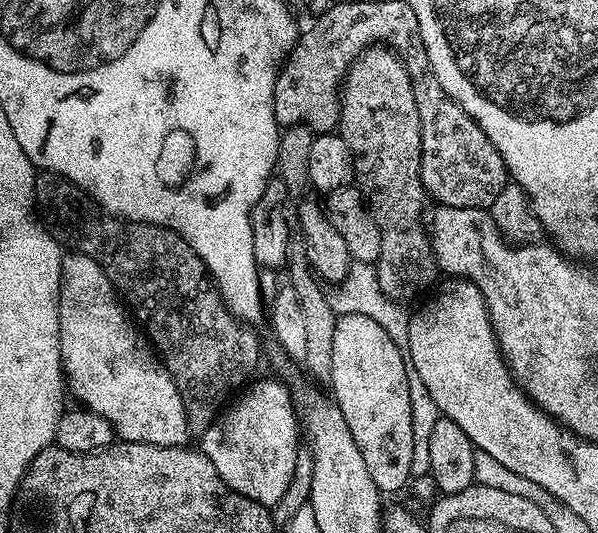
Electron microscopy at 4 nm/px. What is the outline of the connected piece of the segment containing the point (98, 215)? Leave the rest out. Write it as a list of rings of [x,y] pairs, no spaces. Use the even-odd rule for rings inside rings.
[[[51,172],[36,175],[36,205],[39,217],[57,242],[69,251],[85,254],[100,263],[127,309],[146,331],[151,345],[172,374],[186,412],[189,435],[202,436],[216,423],[229,399],[253,377],[251,374],[260,362],[260,342],[252,331],[255,329],[242,324],[240,319],[224,307],[220,291],[216,289],[203,260],[196,255],[194,248],[190,248],[190,244],[186,244],[182,236],[172,230],[167,230],[164,226],[151,226],[149,222],[130,222],[106,216],[105,211],[79,186],[75,186],[61,174]]]

